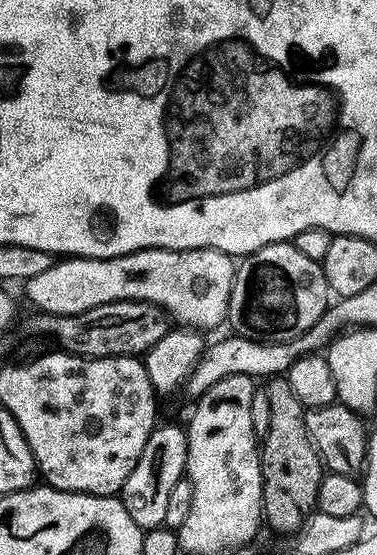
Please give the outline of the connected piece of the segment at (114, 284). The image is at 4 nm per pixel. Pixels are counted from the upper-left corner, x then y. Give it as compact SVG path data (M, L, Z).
M144 248L125 256L115 256L109 260L96 260L92 256L64 258L50 270L42 270L26 281L32 308L50 314L82 314L82 310L94 310L94 306L106 306L119 300L149 300L163 308L177 325L197 330L216 328L228 318L230 290L234 286L236 264L227 252L216 248Z

